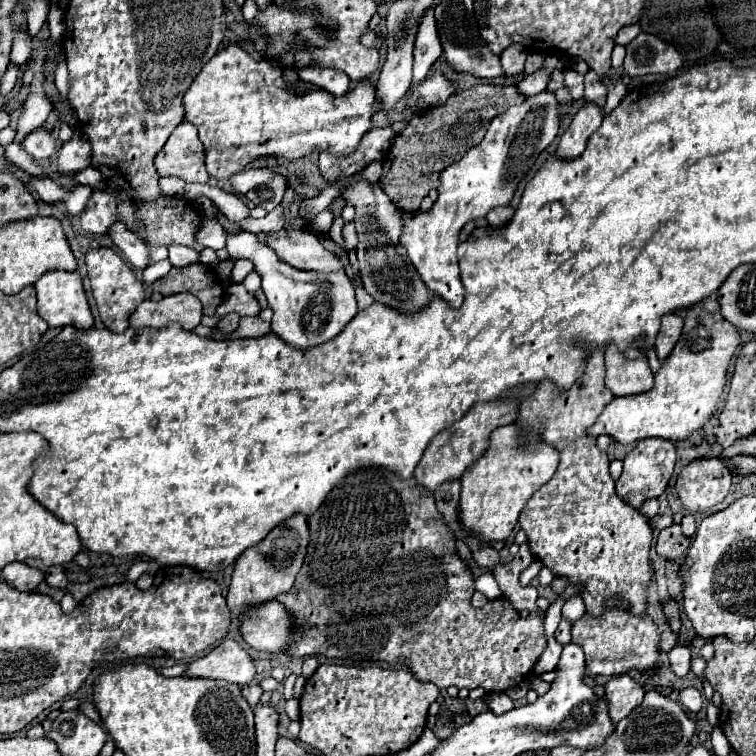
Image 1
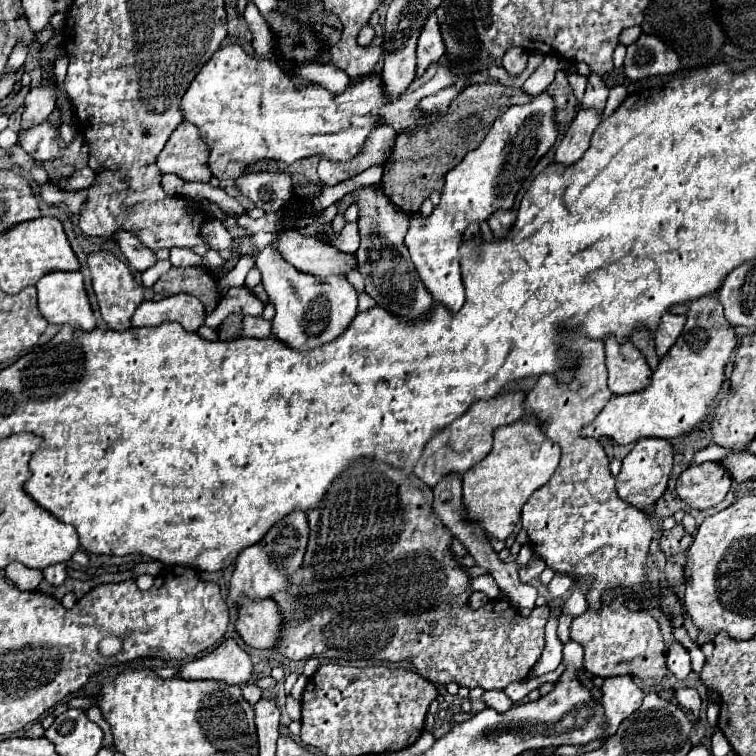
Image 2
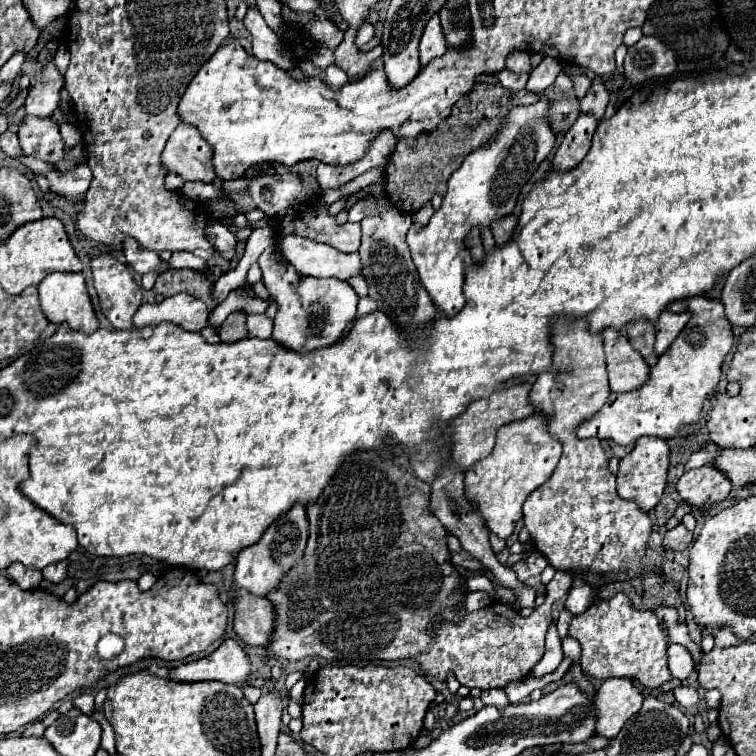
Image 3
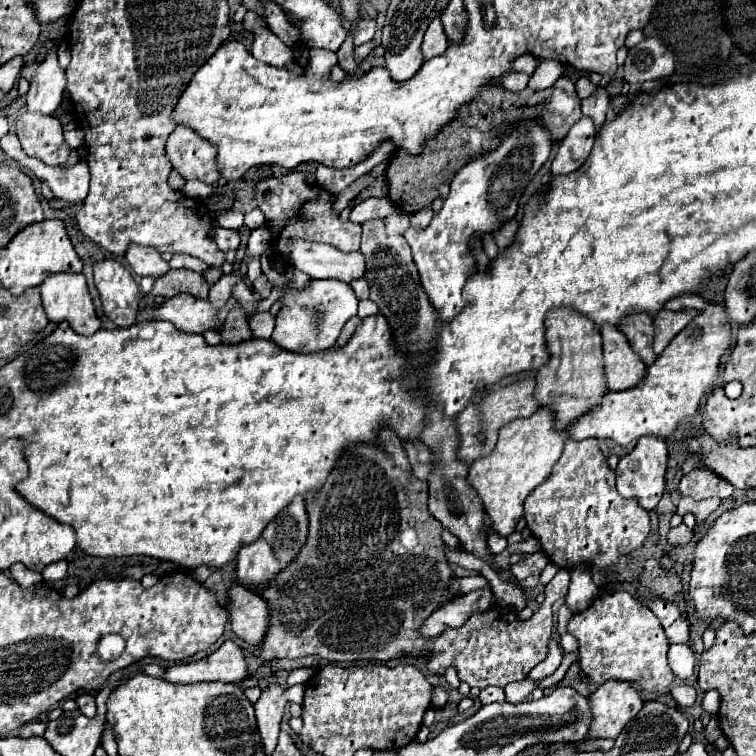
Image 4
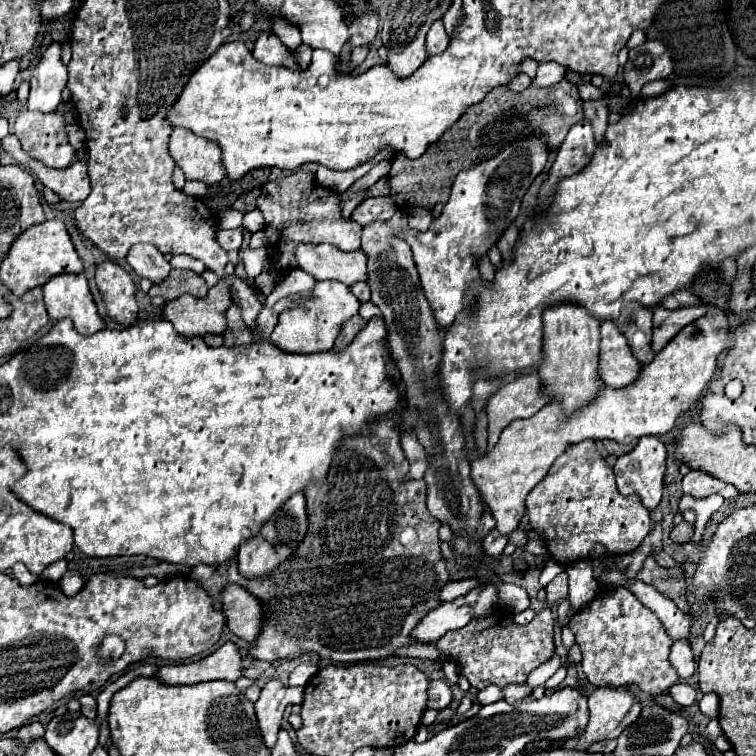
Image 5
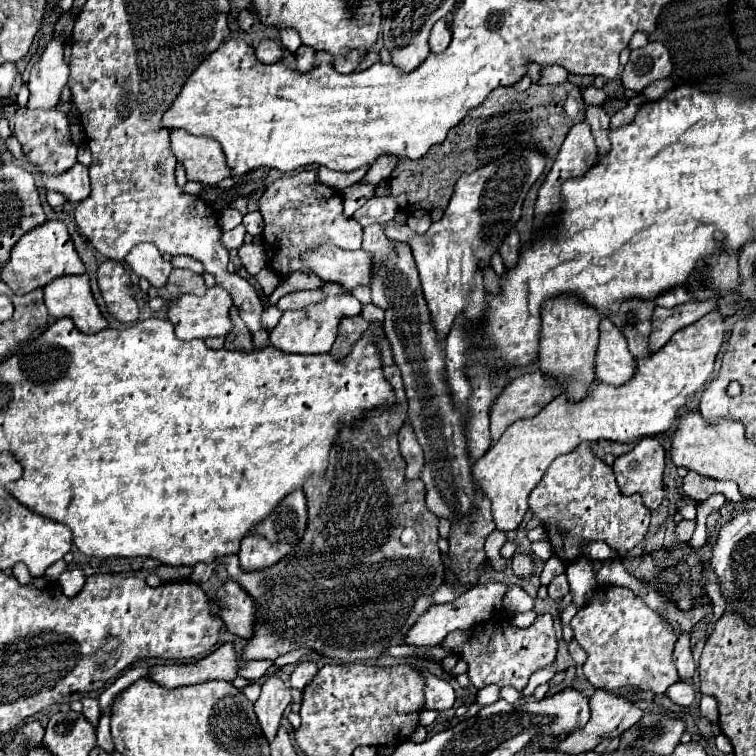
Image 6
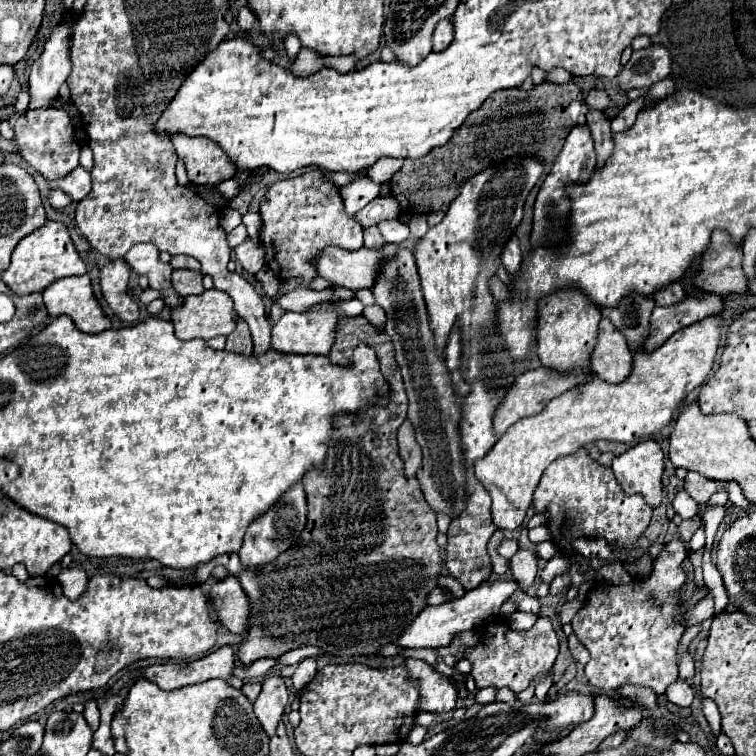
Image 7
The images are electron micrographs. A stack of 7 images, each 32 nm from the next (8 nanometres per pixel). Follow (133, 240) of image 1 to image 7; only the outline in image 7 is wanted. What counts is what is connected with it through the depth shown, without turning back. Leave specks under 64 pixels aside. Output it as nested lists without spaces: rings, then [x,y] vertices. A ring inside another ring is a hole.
[[[136,244],[126,256],[124,260],[128,262],[128,266],[136,272],[136,274],[144,274],[150,282],[150,288],[164,292],[164,302],[174,308],[182,296],[178,296],[172,288],[170,288],[170,274],[172,274],[172,266],[160,260],[160,252],[158,248],[154,248],[154,244]]]

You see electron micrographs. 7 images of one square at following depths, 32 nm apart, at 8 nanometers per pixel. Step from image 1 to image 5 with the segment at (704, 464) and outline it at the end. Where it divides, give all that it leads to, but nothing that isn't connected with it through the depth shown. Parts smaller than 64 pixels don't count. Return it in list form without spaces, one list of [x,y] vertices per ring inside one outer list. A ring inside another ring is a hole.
[[[690,470],[684,478],[682,478],[682,492],[694,498],[708,498],[710,494],[720,494],[722,498],[736,498],[738,490],[728,484],[722,482],[718,478],[714,478],[712,474],[700,472],[700,470]]]

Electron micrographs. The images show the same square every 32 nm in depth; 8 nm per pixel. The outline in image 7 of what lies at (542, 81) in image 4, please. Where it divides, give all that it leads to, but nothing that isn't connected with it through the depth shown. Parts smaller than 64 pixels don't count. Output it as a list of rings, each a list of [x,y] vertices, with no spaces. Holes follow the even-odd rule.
[[[552,68],[548,74],[546,74],[546,82],[554,82],[554,84],[564,84],[564,82],[570,82],[572,74],[562,70],[562,68]]]

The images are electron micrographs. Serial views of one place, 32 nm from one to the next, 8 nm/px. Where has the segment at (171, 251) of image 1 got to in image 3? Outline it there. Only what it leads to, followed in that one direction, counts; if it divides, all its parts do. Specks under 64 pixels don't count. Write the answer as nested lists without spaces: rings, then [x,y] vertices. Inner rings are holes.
[[[174,252],[170,258],[172,268],[198,268],[204,270],[206,262],[198,256],[192,256],[192,252]]]

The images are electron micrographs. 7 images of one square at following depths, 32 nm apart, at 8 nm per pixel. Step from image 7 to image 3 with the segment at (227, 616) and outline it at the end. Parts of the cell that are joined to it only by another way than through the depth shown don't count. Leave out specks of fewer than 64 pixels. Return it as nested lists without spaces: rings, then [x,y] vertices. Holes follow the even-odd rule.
[[[240,592],[234,600],[234,632],[250,646],[268,648],[274,634],[274,604],[268,598]]]

